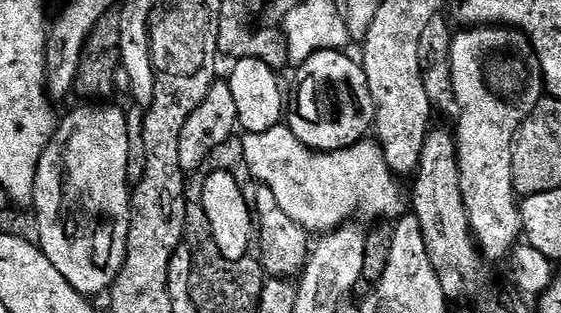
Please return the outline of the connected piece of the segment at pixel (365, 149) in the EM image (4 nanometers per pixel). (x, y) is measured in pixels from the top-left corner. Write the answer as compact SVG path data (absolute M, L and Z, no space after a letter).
M286 126L270 128L264 132L248 132L242 137L245 162L252 176L262 187L273 190L273 198L277 198L277 206L297 222L309 234L326 234L336 228L344 227L354 216L360 216L370 222L391 222L404 215L405 196L400 177L391 171L389 162L385 160L383 147L374 139L364 138L358 144L342 148L336 152L315 152L305 146Z

